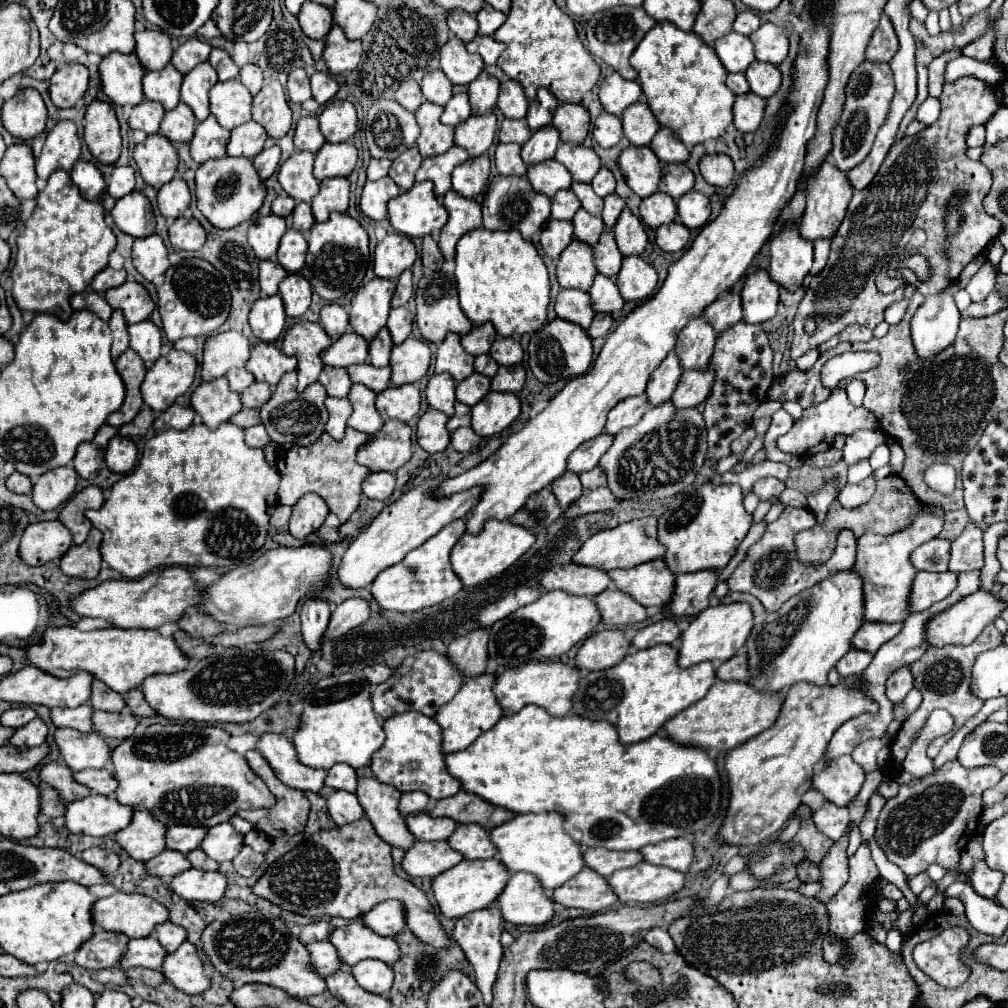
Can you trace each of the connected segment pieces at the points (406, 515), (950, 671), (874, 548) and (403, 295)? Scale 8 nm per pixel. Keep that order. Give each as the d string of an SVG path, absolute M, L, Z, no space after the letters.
M415 488L407 494L403 494L395 504L387 506L347 548L343 554L343 560L337 568L337 580L345 588L369 588L375 576L401 562L407 552L421 546L425 540L435 536L443 526L447 526L453 520L459 520L469 514L469 508L477 504L477 496L481 496L481 488L471 488L469 492L459 492L457 496L449 496L445 500L433 498L431 492L425 492L423 488Z
M989 624L979 634L979 638L973 644L969 644L967 648L927 648L927 652L921 656L921 660L917 660L909 666L913 680L915 680L915 688L923 694L921 706L911 716L929 716L935 708L943 708L953 716L955 730L963 722L967 722L971 716L975 716L979 712L979 708L983 706L983 700L977 700L969 692L969 672L971 672L973 660L979 652L997 648L999 644L1001 644L1001 632L995 628L995 624Z
M919 512L915 522L897 534L879 536L879 534L863 534L857 540L857 558L853 564L853 572L857 572L863 580L865 594L865 614L863 622L903 622L909 616L909 588L917 570L909 564L909 552L923 542L933 540L943 528L943 514L935 512Z
M405 270L399 280L397 280L397 290L393 294L393 300L391 300L391 306L393 308L399 308L399 306L405 306L409 302L409 298L413 296L413 280L411 280L411 270Z

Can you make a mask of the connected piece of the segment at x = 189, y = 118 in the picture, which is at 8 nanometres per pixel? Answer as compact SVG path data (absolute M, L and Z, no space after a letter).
M187 104L167 112L161 122L161 134L171 142L189 142L195 132L195 116Z

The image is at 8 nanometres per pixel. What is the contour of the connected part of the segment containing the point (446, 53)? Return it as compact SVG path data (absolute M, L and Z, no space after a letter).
M451 38L441 48L441 70L453 84L471 84L483 70L483 60L477 54L469 54L459 38Z

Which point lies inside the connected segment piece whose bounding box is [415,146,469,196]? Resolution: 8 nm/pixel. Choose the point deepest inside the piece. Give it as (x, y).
(438, 169)

